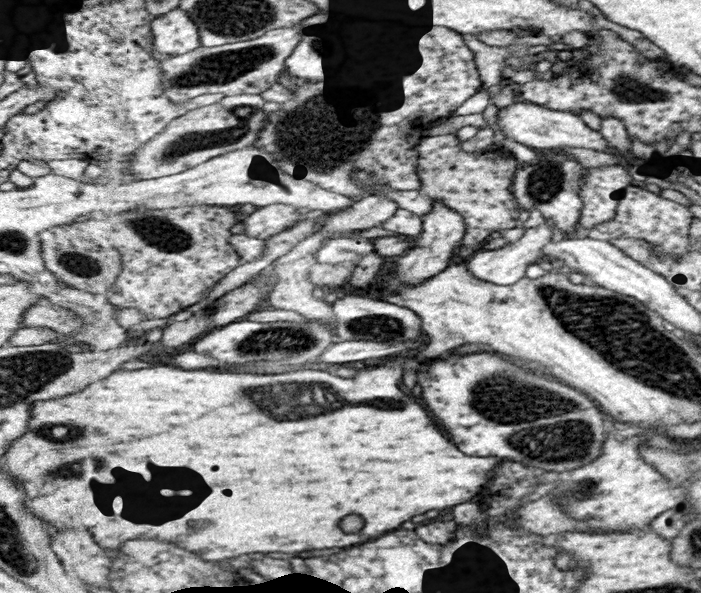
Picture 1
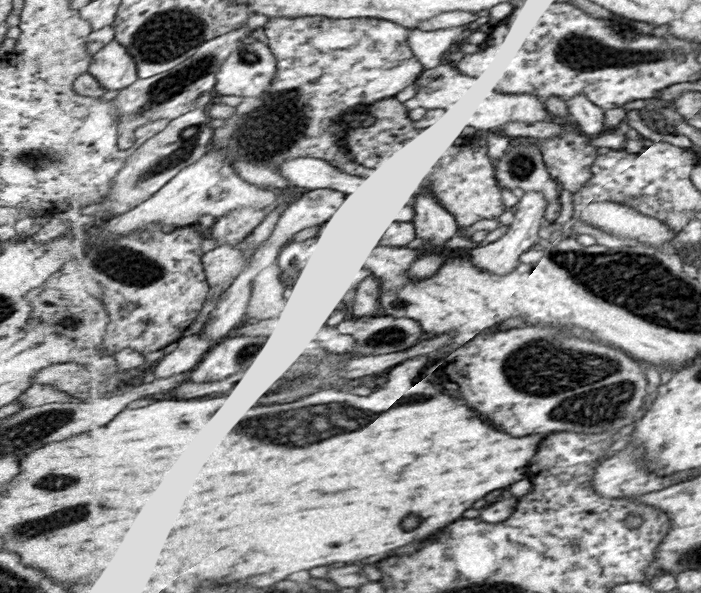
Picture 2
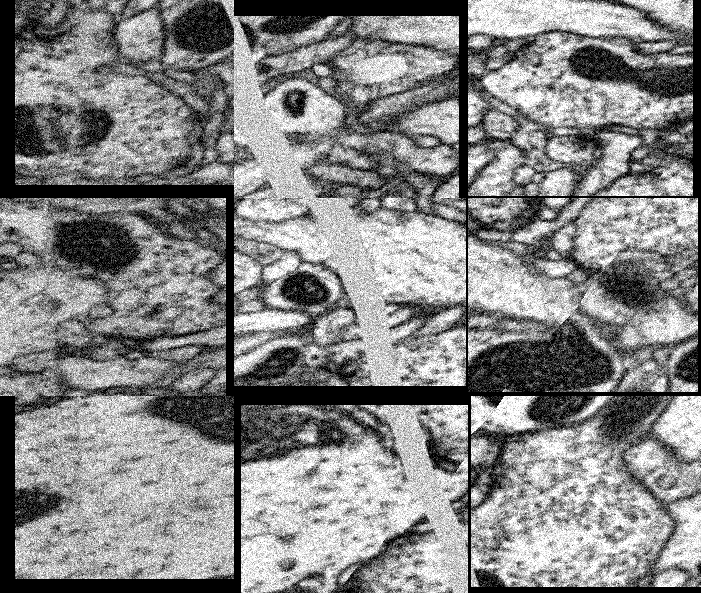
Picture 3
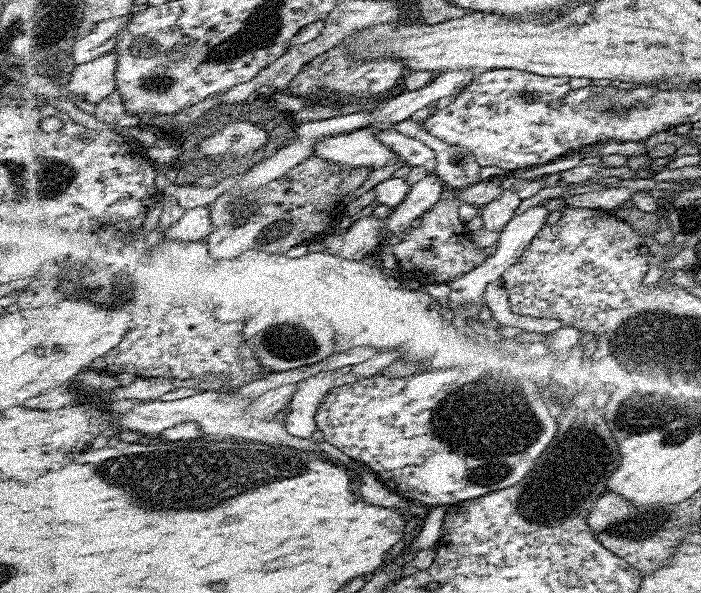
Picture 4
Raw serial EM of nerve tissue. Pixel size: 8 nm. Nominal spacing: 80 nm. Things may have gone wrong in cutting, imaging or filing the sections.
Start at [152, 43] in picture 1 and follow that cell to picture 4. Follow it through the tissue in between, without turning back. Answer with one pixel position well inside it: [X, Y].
[94, 82]

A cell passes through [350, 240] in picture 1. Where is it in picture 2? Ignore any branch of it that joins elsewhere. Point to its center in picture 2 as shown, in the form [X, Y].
[298, 262]

